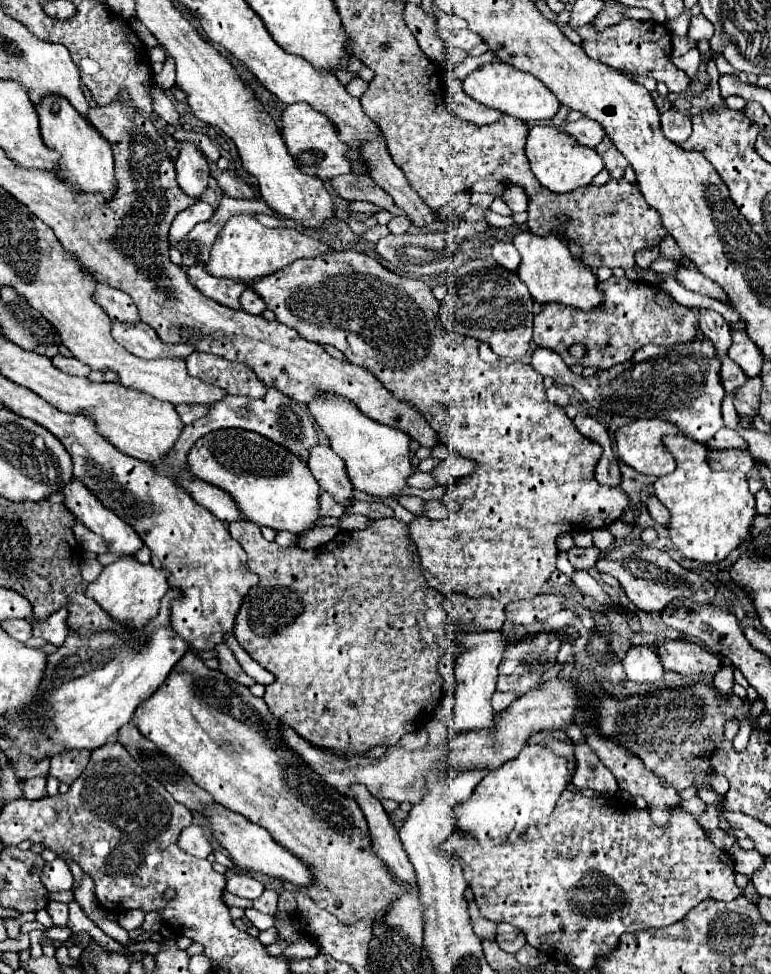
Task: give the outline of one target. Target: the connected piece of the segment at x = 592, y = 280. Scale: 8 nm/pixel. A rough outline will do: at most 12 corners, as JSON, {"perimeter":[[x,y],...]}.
{"perimeter":[[521,231],[517,275],[535,301],[601,305],[595,273],[553,235]]}

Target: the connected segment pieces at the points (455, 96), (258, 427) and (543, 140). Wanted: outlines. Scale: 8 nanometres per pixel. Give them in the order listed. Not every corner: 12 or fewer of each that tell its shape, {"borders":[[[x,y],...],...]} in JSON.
{"borders":[[[449,79],[451,109],[465,121],[479,125],[501,117],[467,97],[459,79]],[[271,387],[261,399],[227,395],[183,429],[175,455],[239,427],[307,461],[317,431],[307,407]],[[551,125],[529,129],[525,155],[543,187],[567,193],[605,167]]]}

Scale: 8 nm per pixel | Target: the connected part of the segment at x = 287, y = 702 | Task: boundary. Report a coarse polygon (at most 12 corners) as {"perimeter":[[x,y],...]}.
{"perimeter":[[409,525],[281,547],[233,633],[263,701],[317,747],[421,729],[453,629],[489,595],[429,587]]}

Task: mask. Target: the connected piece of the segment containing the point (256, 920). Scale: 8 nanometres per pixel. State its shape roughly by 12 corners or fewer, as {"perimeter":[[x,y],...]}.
{"perimeter":[[245,909],[245,917],[261,931],[277,925],[275,915]]}

